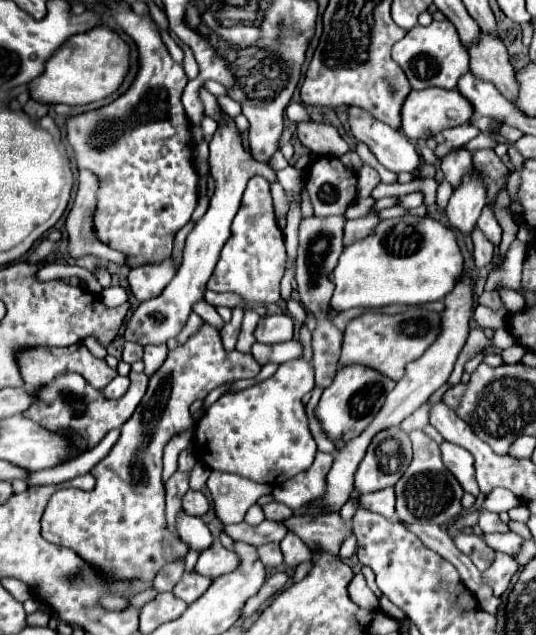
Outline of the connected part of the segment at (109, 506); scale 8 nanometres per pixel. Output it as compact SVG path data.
M202 323L202 327L198 329L196 335L192 335L192 339L168 351L166 361L150 377L146 395L142 397L134 415L120 429L120 439L116 441L112 451L92 469L96 487L89 492L71 487L58 489L50 497L46 511L42 515L42 537L62 547L70 547L100 571L122 579L152 581L156 571L164 563L168 563L168 559L176 559L176 555L184 557L188 549L182 545L178 537L172 539L172 535L168 535L168 529L164 527L162 449L172 439L172 435L188 431L194 425L194 419L190 417L190 405L194 401L202 401L212 389L220 385L234 383L238 379L254 379L258 373L260 373L260 365L252 355L246 355L240 351L226 351L222 347L218 329L214 329L208 323Z

